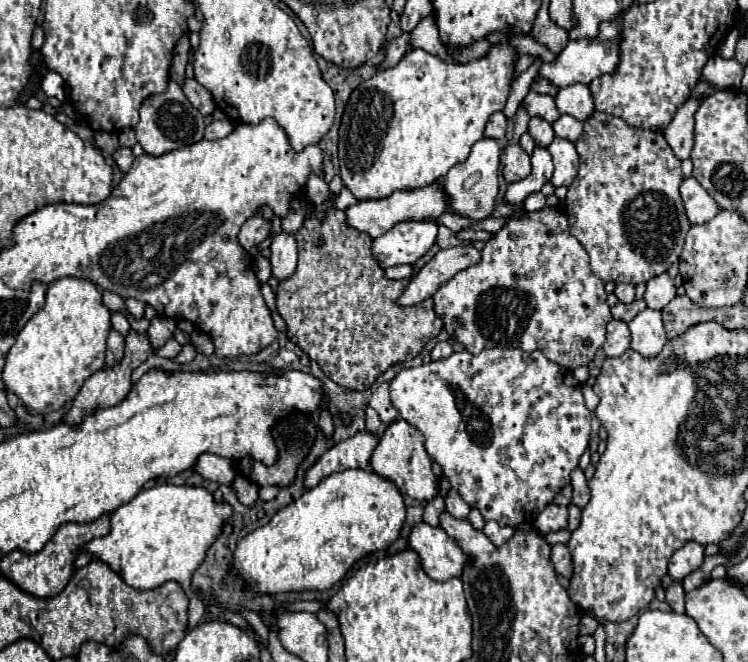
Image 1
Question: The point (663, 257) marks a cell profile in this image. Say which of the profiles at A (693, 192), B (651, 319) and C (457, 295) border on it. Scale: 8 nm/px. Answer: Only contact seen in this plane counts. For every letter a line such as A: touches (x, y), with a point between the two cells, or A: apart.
A: touches (683, 202)
B: apart
C: touches (583, 247)

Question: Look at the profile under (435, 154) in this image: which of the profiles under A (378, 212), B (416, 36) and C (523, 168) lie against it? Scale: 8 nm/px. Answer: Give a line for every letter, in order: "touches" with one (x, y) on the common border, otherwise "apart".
A: touches (400, 189)
B: touches (431, 53)
C: apart

